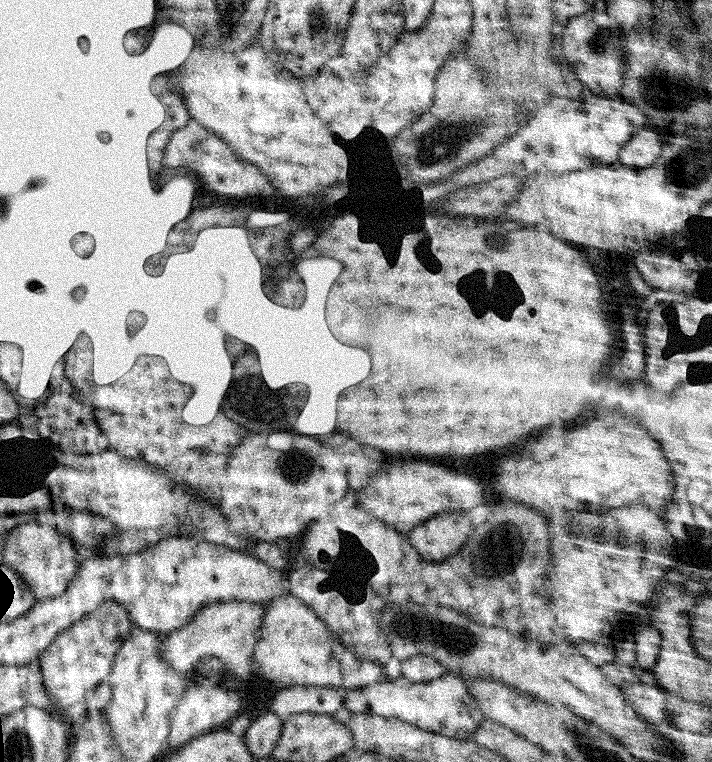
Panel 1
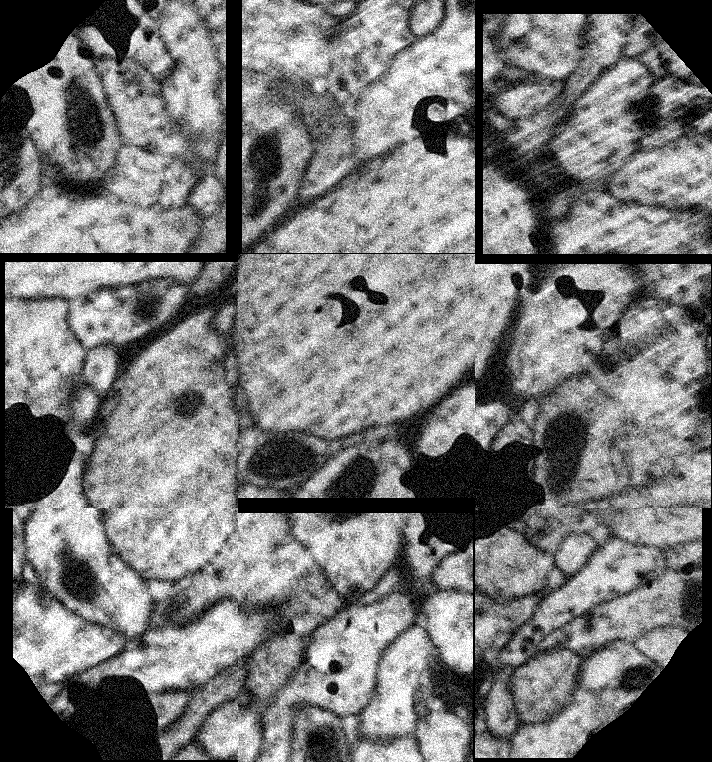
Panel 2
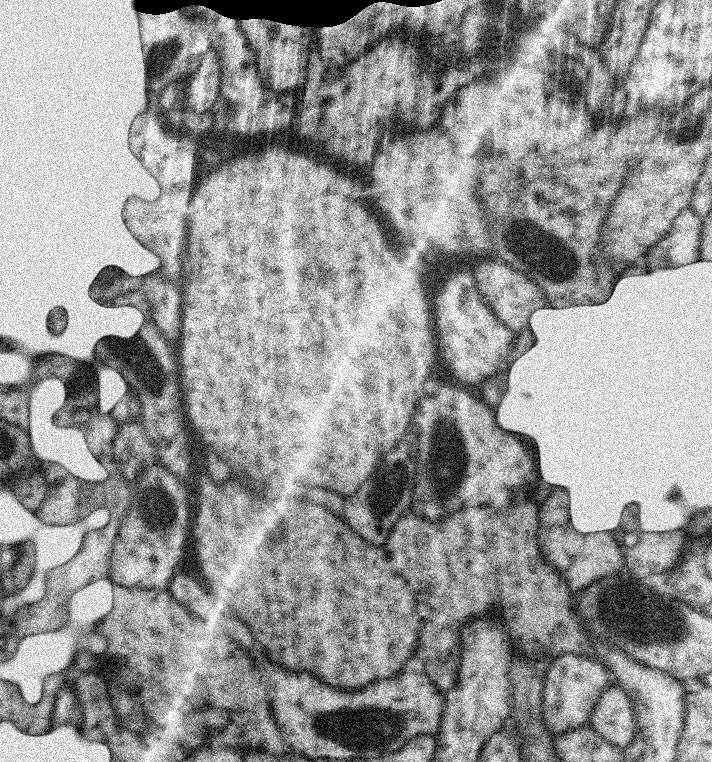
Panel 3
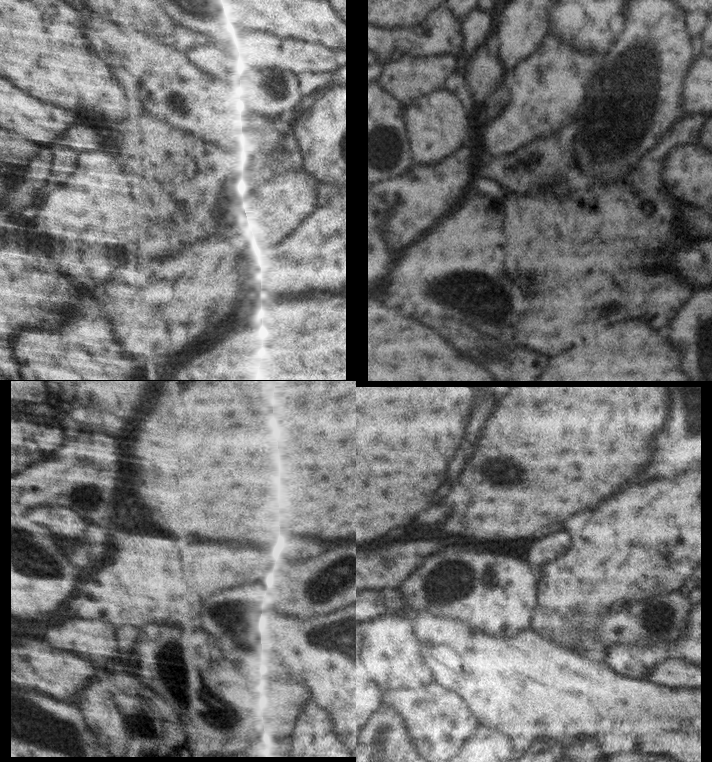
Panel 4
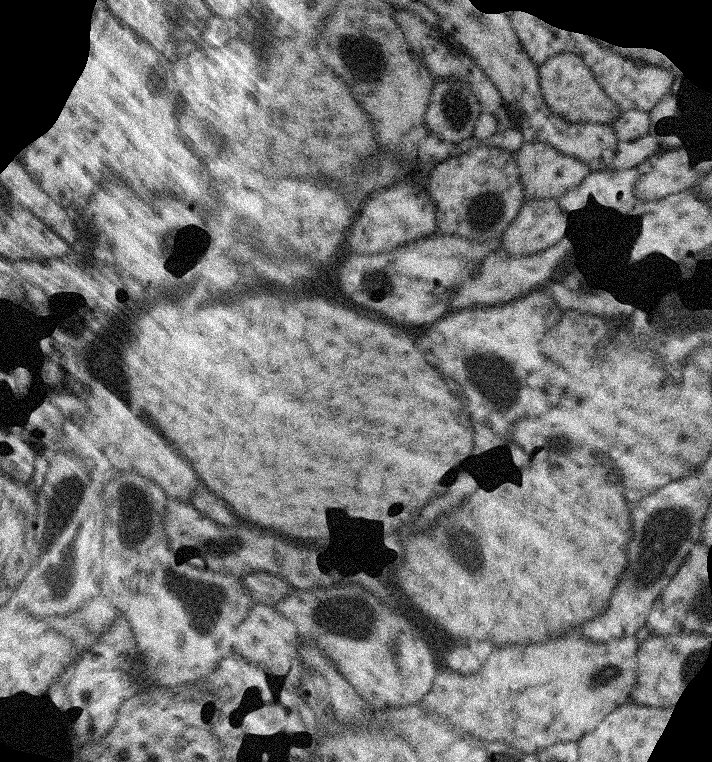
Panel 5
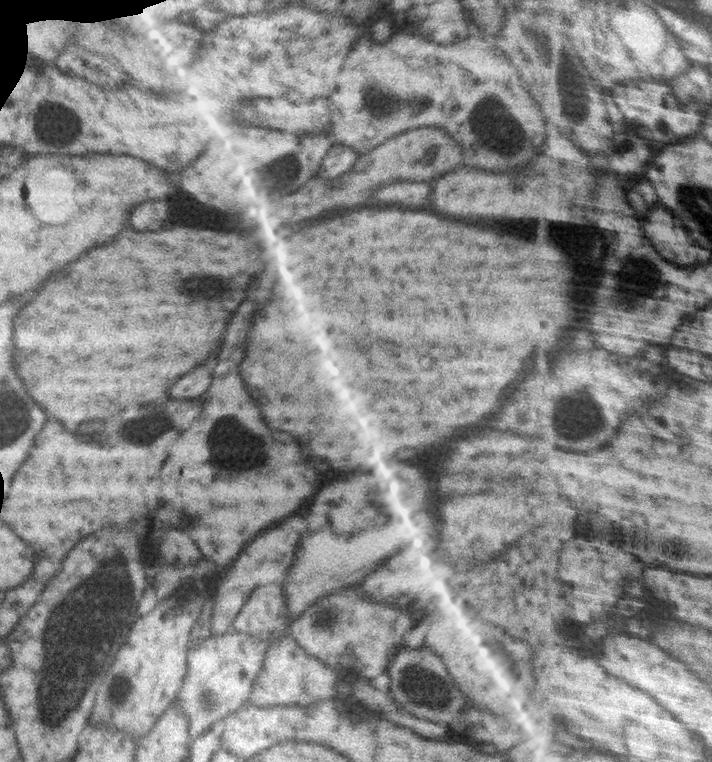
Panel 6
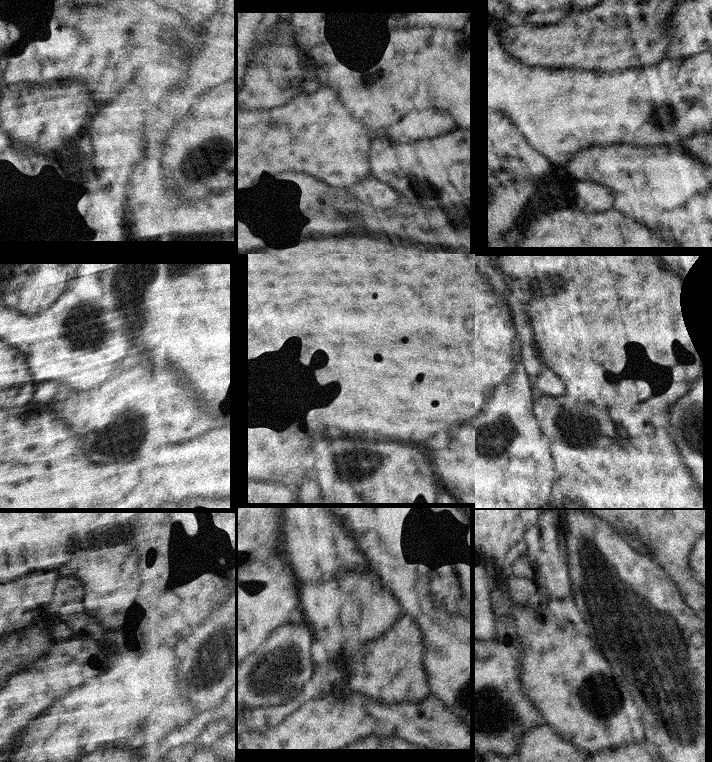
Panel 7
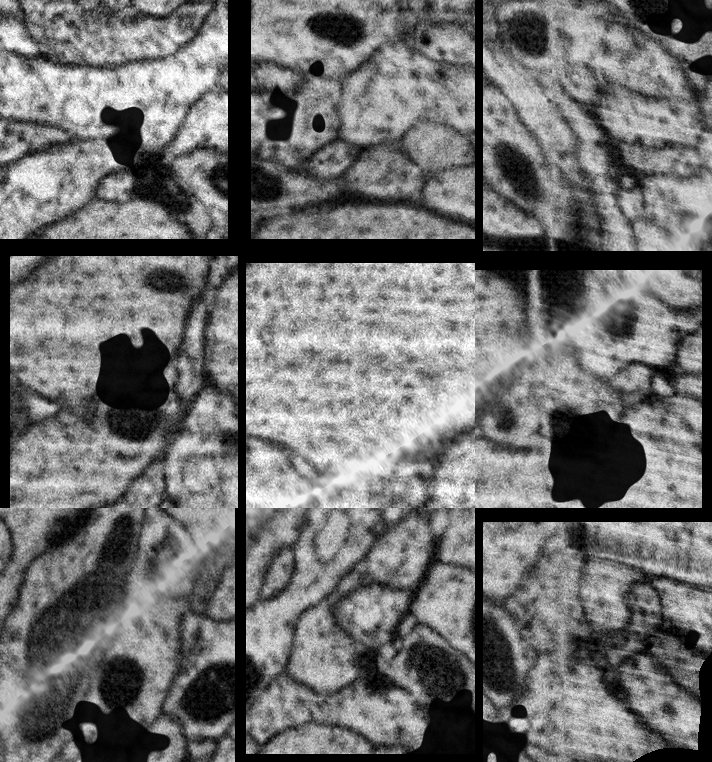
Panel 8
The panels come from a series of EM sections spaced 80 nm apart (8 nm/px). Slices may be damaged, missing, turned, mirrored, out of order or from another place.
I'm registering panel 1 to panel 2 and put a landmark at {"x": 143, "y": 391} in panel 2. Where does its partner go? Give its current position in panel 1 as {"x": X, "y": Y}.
{"x": 182, "y": 238}

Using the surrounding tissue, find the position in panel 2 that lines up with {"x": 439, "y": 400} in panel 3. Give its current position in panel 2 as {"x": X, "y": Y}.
{"x": 381, "y": 449}

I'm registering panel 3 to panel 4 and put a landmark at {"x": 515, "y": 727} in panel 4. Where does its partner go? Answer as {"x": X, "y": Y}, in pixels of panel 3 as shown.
{"x": 10, "y": 573}

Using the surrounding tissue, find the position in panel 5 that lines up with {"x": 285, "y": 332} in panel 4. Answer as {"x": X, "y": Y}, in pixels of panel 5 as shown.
{"x": 335, "y": 333}

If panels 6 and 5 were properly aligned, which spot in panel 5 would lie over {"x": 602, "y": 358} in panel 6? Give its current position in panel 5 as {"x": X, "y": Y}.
{"x": 135, "y": 274}

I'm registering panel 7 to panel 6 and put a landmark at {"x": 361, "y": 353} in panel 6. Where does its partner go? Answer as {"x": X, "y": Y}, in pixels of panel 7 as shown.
{"x": 382, "y": 348}

